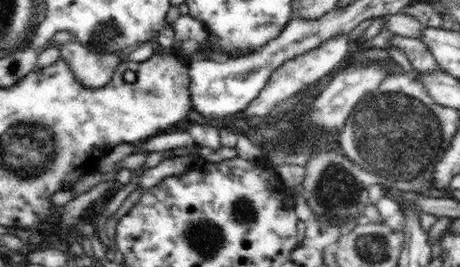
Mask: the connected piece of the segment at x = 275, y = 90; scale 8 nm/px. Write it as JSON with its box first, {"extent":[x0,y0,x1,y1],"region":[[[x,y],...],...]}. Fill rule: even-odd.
{"extent":[243,34,348,118],"region":[[[339,34],[330,38],[306,52],[306,54],[300,54],[292,60],[286,61],[281,64],[267,79],[265,87],[259,92],[258,98],[255,98],[243,111],[246,118],[254,118],[255,116],[264,117],[271,110],[274,110],[278,104],[288,100],[290,96],[294,96],[298,93],[304,92],[309,86],[325,81],[327,76],[330,76],[331,70],[334,70],[336,66],[346,57],[348,49],[348,39],[346,34]]]}

